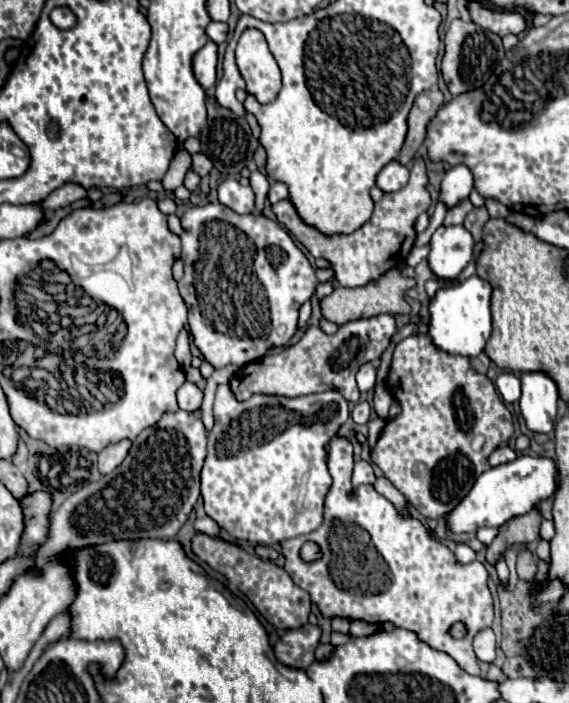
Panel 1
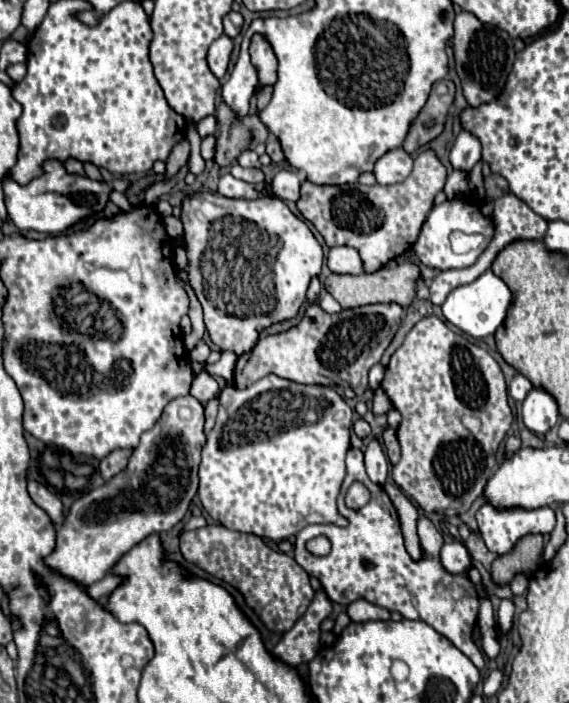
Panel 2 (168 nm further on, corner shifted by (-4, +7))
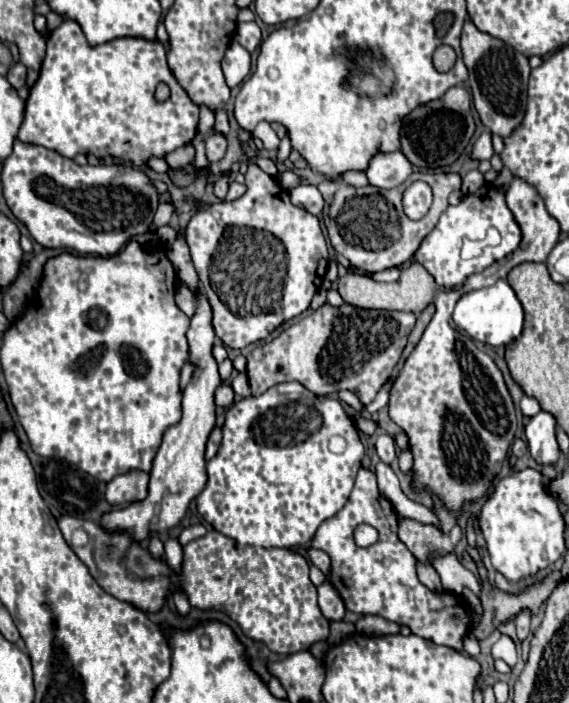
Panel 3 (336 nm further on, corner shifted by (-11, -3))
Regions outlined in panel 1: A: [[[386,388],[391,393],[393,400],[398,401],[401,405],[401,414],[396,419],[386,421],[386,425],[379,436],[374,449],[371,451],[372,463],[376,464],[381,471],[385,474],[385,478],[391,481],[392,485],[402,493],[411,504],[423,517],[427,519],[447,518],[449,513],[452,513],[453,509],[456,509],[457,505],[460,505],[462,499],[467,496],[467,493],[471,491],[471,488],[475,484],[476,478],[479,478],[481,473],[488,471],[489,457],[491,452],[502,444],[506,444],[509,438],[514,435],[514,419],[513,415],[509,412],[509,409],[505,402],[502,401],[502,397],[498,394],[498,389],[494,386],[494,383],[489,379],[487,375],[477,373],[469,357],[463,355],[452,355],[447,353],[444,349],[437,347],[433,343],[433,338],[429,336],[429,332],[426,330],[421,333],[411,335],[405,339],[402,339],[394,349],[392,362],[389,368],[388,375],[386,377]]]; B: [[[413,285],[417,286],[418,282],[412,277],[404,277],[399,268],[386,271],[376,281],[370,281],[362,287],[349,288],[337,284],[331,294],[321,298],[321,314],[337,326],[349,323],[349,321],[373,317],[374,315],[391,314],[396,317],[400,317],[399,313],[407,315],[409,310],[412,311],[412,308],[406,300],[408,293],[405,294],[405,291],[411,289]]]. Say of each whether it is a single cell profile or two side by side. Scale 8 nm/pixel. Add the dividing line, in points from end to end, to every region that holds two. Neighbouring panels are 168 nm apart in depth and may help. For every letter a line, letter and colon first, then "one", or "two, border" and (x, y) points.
A: one
B: one

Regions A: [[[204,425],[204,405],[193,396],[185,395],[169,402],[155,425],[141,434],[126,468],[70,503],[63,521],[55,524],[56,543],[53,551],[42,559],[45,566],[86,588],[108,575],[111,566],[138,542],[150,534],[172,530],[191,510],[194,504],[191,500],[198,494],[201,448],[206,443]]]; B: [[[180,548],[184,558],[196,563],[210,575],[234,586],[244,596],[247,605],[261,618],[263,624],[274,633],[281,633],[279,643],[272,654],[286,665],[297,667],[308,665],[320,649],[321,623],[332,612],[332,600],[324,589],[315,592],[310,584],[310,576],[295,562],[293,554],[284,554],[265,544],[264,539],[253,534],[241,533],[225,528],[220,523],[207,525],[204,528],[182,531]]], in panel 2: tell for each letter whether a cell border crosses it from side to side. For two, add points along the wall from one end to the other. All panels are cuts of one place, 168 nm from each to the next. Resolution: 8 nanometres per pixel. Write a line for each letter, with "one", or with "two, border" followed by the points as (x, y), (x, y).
A: one
B: two, border (316, 592), (304, 614), (289, 629), (281, 633)

